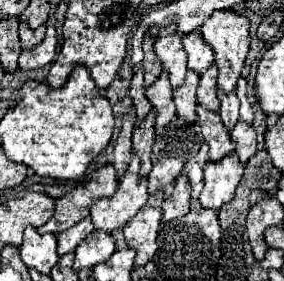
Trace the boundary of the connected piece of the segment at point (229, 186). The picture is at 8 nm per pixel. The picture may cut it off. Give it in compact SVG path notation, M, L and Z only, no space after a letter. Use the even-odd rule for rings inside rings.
M237 152L221 158L221 162L207 162L203 168L205 188L199 196L201 206L221 210L221 206L233 198L235 188L243 178L243 170L245 166L241 166Z

